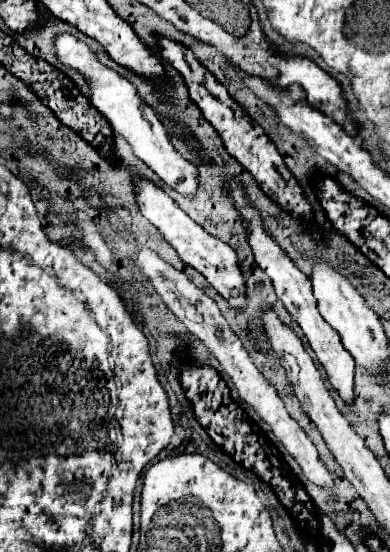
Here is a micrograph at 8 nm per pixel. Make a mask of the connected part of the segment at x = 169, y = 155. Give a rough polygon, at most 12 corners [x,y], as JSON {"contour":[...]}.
{"contour":[[70,34],[60,62],[86,76],[92,106],[170,188],[194,198],[196,164],[178,154],[136,88]]}

